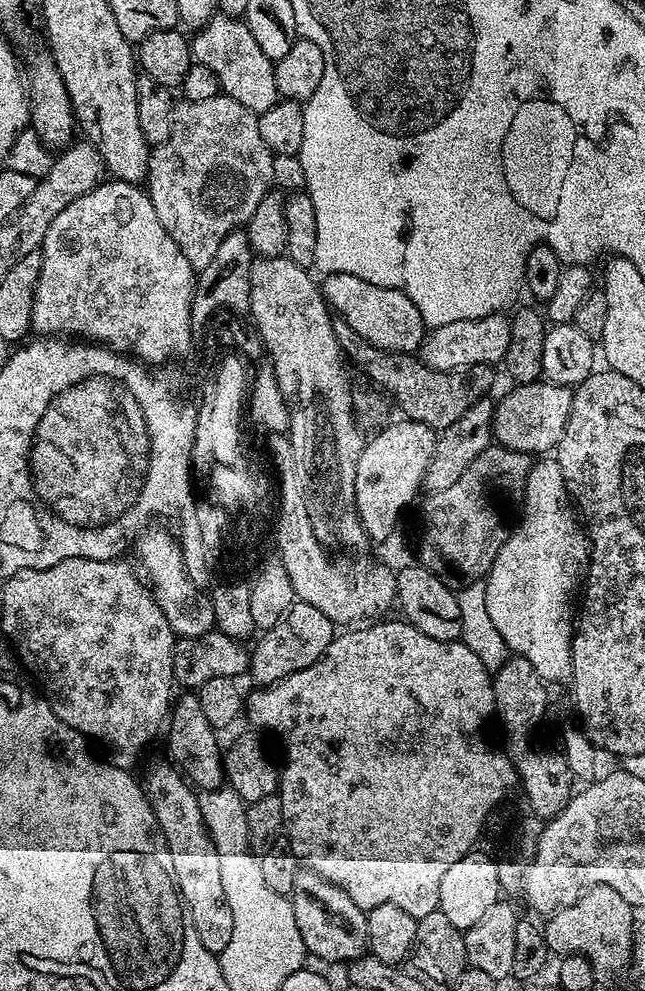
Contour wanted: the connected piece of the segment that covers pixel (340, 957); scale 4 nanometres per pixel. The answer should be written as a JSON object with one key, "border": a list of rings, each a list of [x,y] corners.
{"border":[[[304,870],[296,877],[290,899],[305,953],[312,955],[313,952],[320,960],[344,966],[349,960],[357,960],[368,952],[368,913],[350,902],[350,894],[346,894],[346,890],[326,882],[326,878],[318,874]]]}

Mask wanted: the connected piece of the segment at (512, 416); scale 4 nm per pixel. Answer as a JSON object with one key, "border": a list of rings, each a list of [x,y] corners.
{"border":[[[547,382],[512,386],[500,401],[495,401],[492,410],[492,435],[495,443],[515,452],[551,453],[562,438],[562,430],[566,430],[572,394],[572,388],[563,388]]]}

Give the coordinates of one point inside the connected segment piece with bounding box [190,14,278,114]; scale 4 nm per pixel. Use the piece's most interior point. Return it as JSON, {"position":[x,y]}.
{"position":[225,44]}

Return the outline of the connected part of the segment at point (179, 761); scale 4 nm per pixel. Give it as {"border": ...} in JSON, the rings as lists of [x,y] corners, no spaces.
{"border":[[[188,690],[180,695],[175,697],[174,703],[171,705],[170,719],[166,724],[166,733],[168,732],[167,759],[174,765],[176,771],[197,789],[219,788],[225,775],[222,763],[222,744],[220,748],[219,742],[216,741],[218,732],[212,728],[209,719],[205,717],[195,691]]]}

